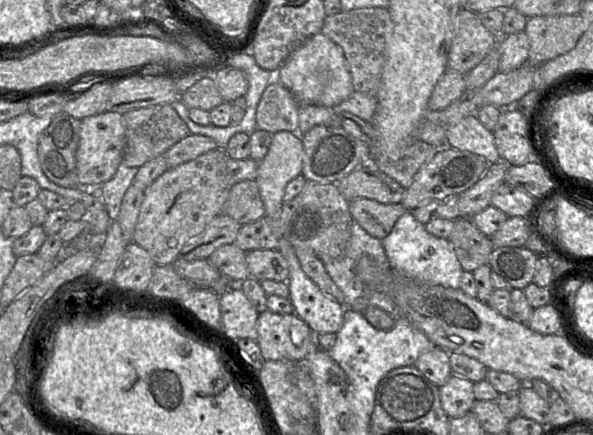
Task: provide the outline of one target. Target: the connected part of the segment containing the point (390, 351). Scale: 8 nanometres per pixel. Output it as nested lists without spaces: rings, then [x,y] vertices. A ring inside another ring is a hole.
[[[346,308],[343,313],[343,326],[336,334],[336,343],[327,352],[345,372],[350,385],[353,387],[353,396],[363,404],[366,413],[370,416],[374,409],[375,393],[380,380],[393,369],[414,365],[422,353],[435,347],[423,332],[418,330],[407,318],[398,314],[398,311],[394,317],[394,327],[389,331],[383,331],[374,328],[365,319],[363,313]]]

